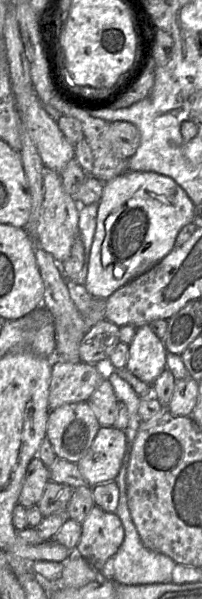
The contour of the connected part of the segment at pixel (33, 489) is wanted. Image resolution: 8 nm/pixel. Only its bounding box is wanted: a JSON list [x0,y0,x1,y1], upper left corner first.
[18,456,49,508]

